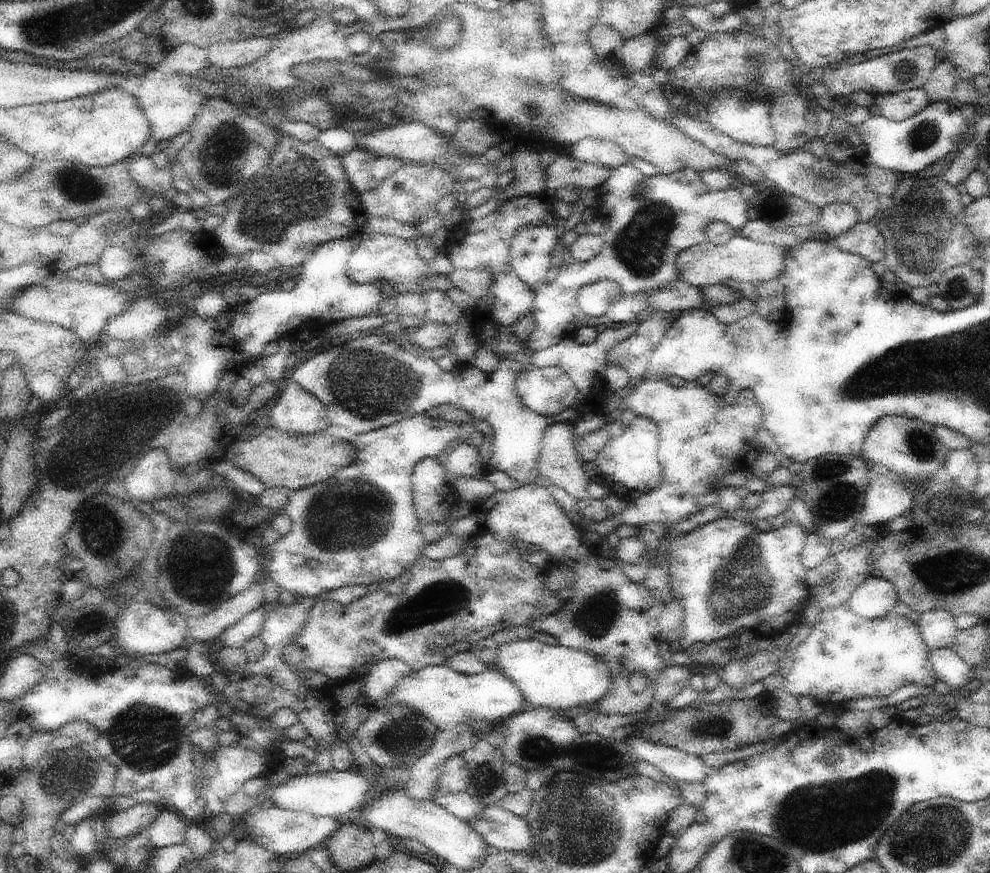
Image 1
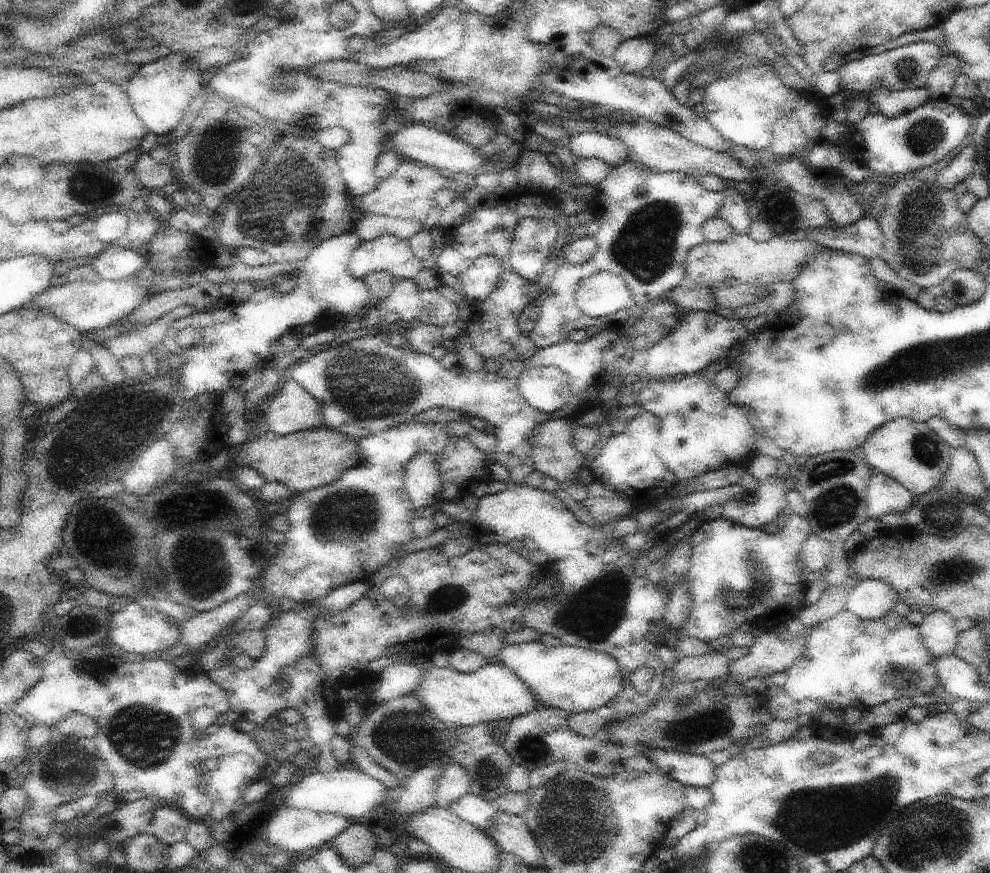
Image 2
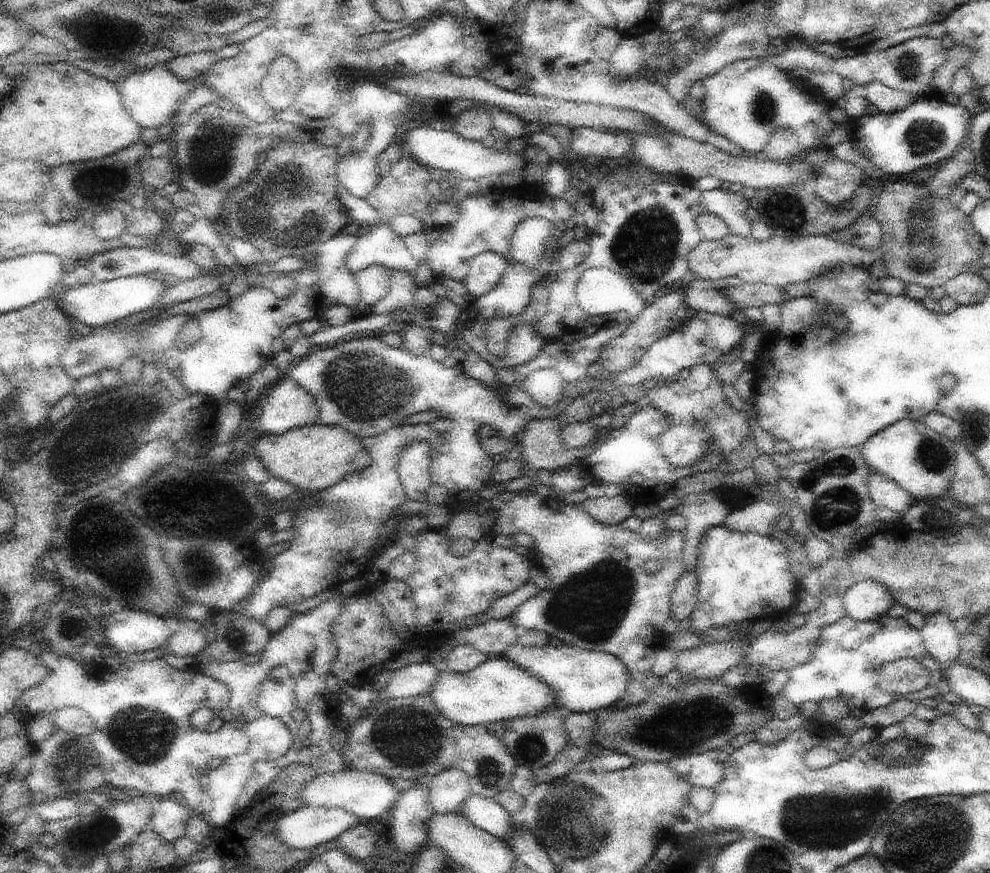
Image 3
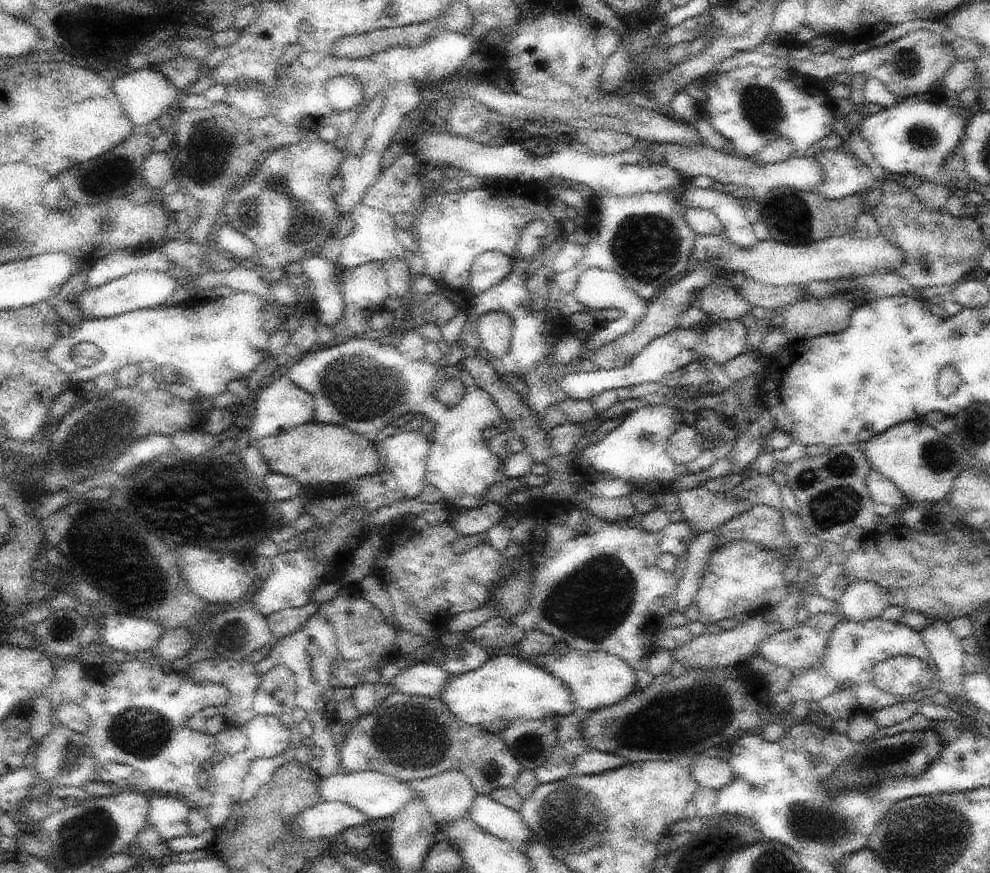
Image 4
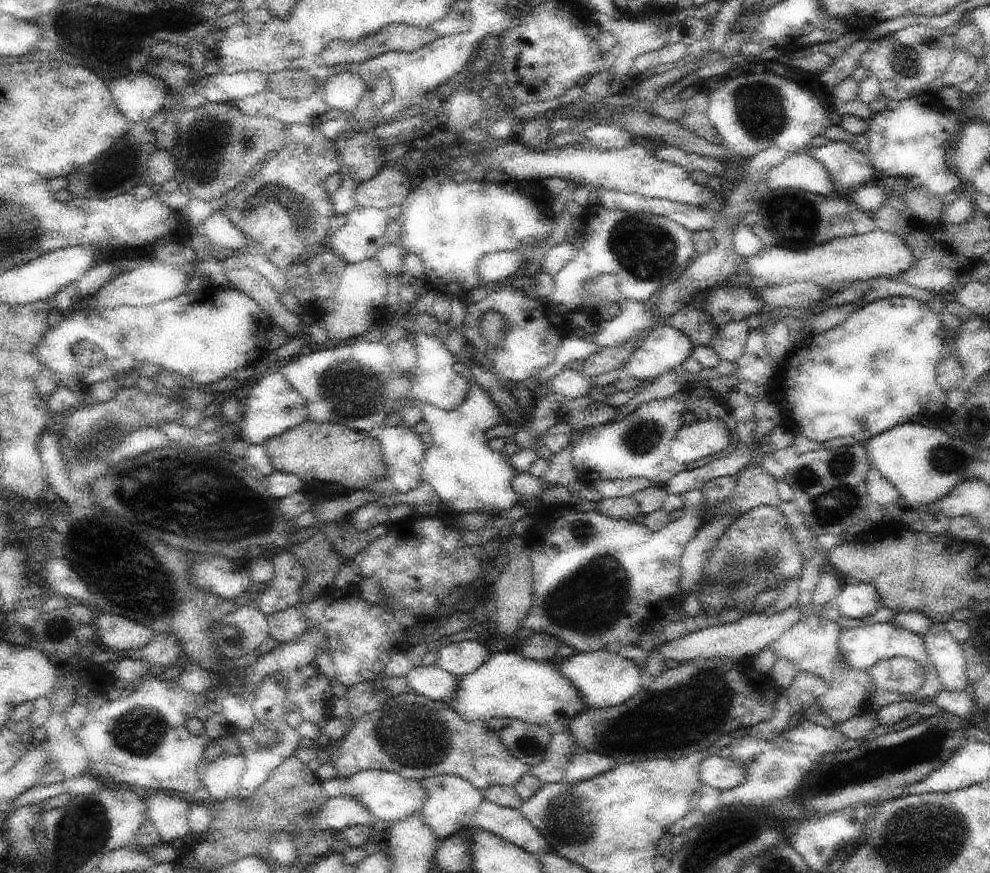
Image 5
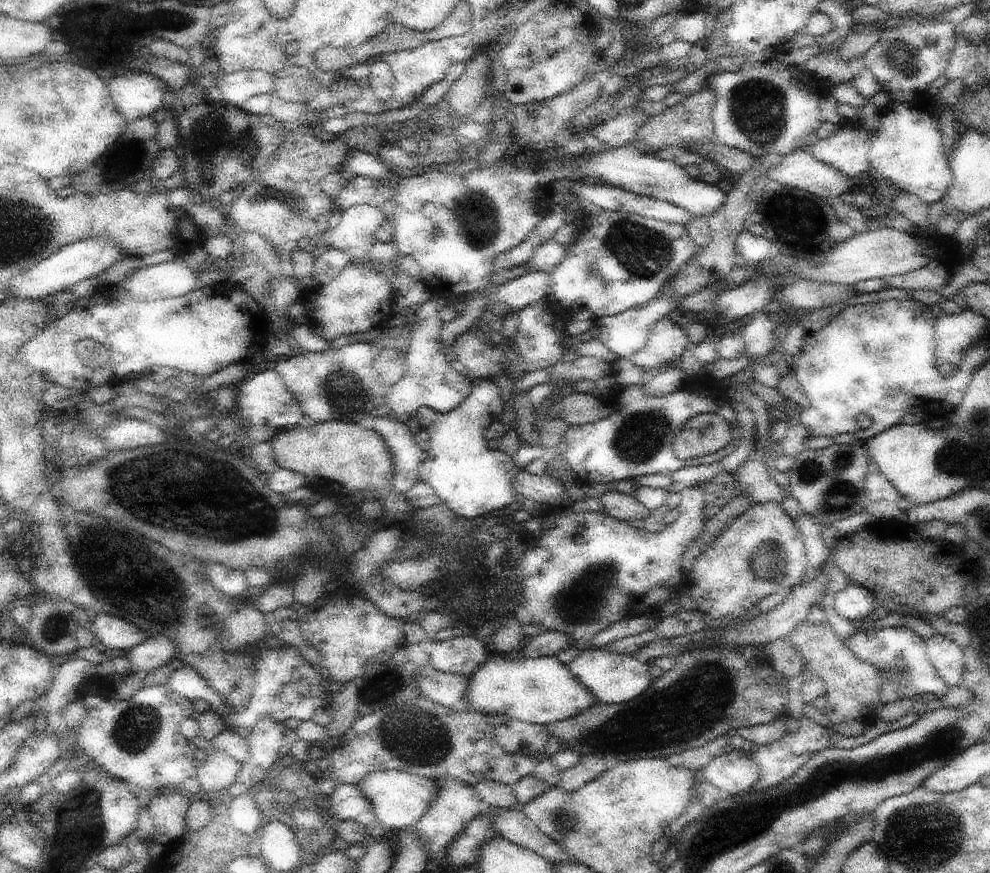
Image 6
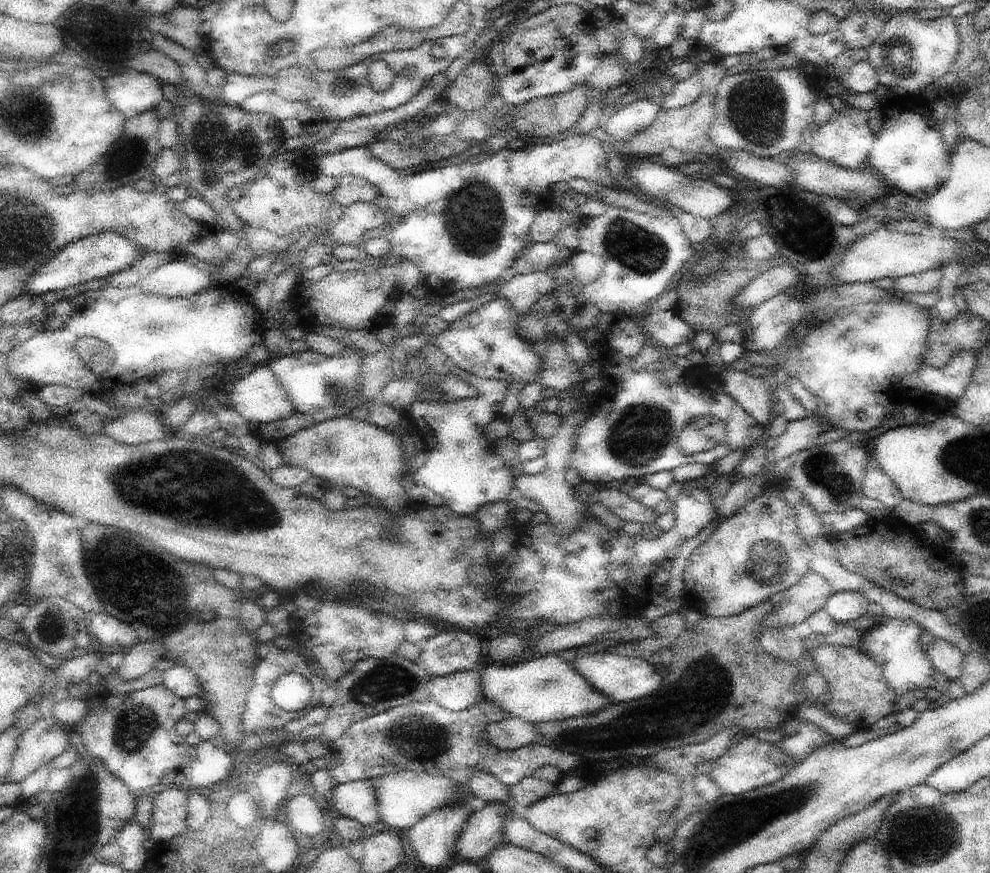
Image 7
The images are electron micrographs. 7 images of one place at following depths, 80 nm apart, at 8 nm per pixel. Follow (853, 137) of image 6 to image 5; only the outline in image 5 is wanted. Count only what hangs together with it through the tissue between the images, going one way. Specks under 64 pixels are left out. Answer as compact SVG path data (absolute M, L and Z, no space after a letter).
M832 141L807 151L828 169L835 192L840 196L850 194L856 186L869 184L871 178L873 182L877 180L867 154L848 142Z

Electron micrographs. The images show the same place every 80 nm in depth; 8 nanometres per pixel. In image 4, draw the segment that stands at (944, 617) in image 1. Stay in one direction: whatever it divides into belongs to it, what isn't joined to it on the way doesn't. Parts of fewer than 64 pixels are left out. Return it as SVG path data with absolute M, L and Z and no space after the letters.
M935 620L921 632L924 644L941 676L940 691L960 695L963 683L964 651L961 640L950 628L949 621Z

